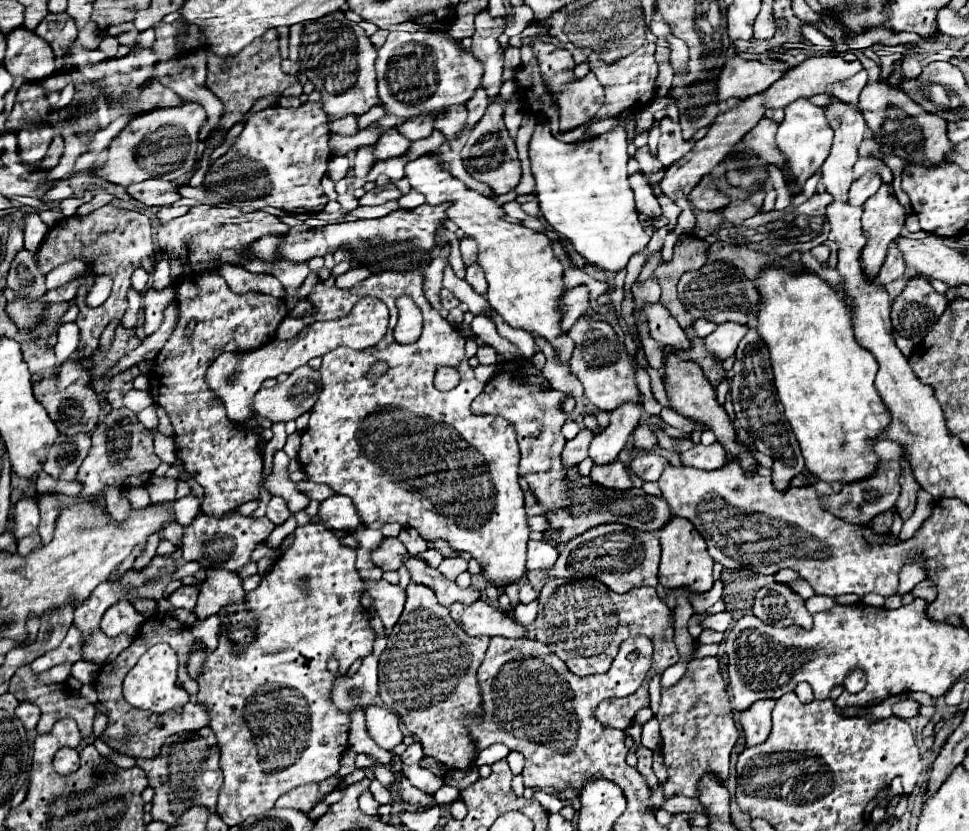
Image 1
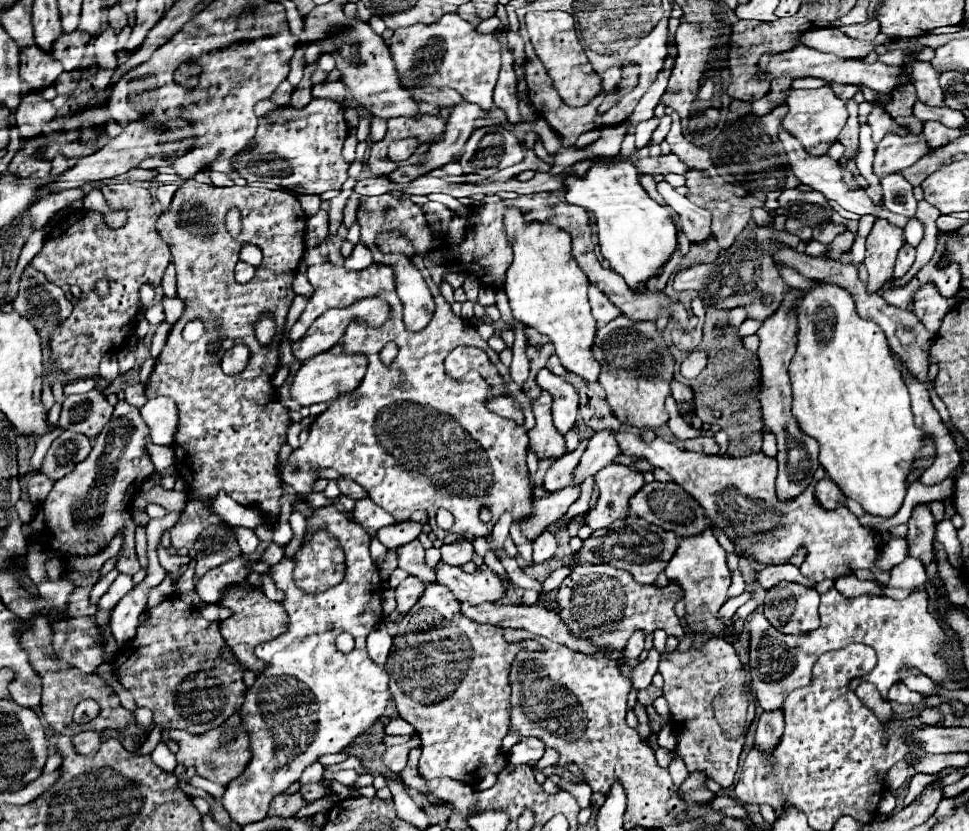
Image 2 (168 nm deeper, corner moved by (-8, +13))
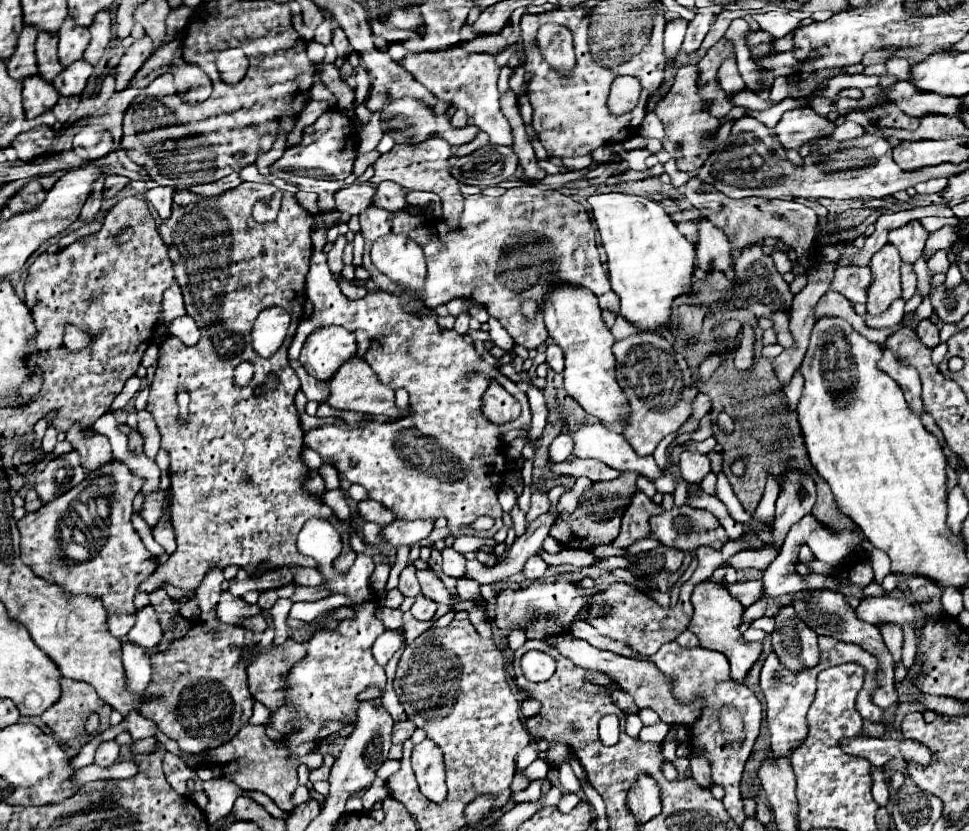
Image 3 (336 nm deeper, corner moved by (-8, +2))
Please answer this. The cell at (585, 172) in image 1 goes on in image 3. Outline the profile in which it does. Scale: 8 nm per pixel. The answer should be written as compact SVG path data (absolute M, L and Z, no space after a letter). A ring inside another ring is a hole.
M595 194L589 198L593 218L597 222L609 266L609 282L613 292L621 298L621 316L641 332L657 332L669 328L673 300L681 294L693 294L695 246L677 230L669 214L653 200L629 194Z

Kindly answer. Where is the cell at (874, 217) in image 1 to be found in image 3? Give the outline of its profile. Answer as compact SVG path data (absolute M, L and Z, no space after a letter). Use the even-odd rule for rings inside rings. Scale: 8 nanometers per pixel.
M887 244L871 258L871 274L873 284L867 298L867 312L869 314L881 314L885 312L893 300L901 298L901 278L899 278L899 266L901 256L897 248Z

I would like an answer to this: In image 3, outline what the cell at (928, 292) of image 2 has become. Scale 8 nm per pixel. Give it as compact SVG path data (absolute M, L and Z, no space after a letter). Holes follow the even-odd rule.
M921 320L919 328L917 328L917 336L927 348L935 348L941 342L939 340L939 330L931 320Z

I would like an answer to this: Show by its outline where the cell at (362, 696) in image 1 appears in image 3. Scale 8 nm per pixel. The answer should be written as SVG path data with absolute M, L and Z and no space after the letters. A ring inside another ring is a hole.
M385 630L373 644L373 658L381 666L385 666L401 644L403 644L403 636L397 630Z

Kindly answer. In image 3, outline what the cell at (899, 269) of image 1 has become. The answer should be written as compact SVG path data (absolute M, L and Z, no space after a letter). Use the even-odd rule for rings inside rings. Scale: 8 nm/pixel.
M911 264L901 266L901 280L903 280L903 300L913 298L915 288L917 288L917 276L915 276Z

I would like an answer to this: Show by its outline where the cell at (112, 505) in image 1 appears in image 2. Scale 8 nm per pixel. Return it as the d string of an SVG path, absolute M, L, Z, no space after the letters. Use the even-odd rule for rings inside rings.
M137 525L137 557L141 561L143 567L147 567L147 541L145 541L145 527L143 525Z

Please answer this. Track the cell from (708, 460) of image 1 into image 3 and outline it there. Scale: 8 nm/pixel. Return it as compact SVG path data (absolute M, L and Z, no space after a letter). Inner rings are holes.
M683 450L679 460L679 470L687 484L699 484L711 472L711 464L705 454Z

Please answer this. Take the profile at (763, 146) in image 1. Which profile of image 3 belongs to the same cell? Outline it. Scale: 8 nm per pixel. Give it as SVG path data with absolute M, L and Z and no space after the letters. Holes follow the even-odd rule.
M913 220L909 224L905 224L903 228L891 230L889 244L893 244L899 250L903 262L913 264L923 254L927 236L929 236L927 230L919 224L918 220Z

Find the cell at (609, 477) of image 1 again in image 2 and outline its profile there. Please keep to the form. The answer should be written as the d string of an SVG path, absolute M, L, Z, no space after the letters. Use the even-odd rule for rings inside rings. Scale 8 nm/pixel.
M611 463L595 473L595 485L599 489L599 497L585 515L585 523L593 531L609 527L615 519L627 517L629 497L645 485L645 479L641 471Z

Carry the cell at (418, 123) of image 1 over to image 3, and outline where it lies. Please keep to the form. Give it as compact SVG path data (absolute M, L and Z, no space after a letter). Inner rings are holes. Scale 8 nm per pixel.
M429 138L421 144L395 144L391 152L383 154L373 164L375 174L369 182L377 186L383 180L391 180L391 182L397 182L405 188L435 192L435 194L439 194L439 198L443 202L445 222L455 224L463 212L463 194L459 190L459 182L449 172L449 158L451 156L453 156L453 148L443 138Z

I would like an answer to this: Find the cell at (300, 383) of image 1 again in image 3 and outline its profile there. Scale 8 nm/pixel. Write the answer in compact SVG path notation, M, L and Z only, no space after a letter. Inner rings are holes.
M355 358L347 364L343 364L337 374L329 380L329 388L331 388L331 396L327 400L329 406L339 408L339 410L353 410L353 412L365 412L365 414L375 414L375 416L387 416L391 420L399 420L411 414L411 408L407 410L399 410L395 404L395 390L393 388L385 388L381 384L381 380L377 380L377 374L371 370L371 366L361 360Z

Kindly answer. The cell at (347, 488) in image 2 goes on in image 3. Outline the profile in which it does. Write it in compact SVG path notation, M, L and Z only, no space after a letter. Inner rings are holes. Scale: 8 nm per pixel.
M375 500L359 502L359 514L361 514L361 518L383 524L383 526L391 524L391 520L397 520L397 516L393 516L393 512L389 512L383 504L377 504Z

